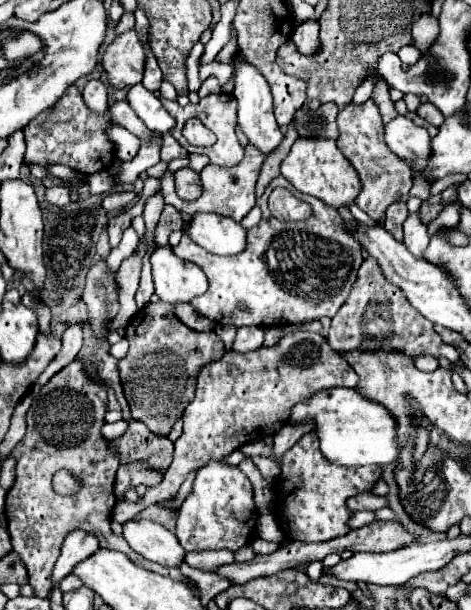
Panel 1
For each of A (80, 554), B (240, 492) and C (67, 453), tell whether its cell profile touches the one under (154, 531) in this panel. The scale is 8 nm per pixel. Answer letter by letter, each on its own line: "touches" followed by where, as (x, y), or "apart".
A: apart
B: touches (180, 543)
C: touches (145, 557)

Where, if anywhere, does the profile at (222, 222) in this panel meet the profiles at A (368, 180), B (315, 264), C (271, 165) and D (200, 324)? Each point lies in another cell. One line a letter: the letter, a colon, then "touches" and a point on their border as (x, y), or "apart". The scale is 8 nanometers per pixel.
A: apart
B: touches (214, 253)
C: apart
D: apart

